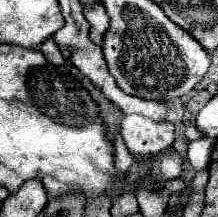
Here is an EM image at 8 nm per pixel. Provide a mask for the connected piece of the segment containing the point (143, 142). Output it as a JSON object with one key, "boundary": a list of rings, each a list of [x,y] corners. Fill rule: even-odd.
{"boundary":[[[132,113],[122,119],[122,139],[130,153],[136,155],[156,155],[174,141],[174,123],[154,121],[150,117]]]}

